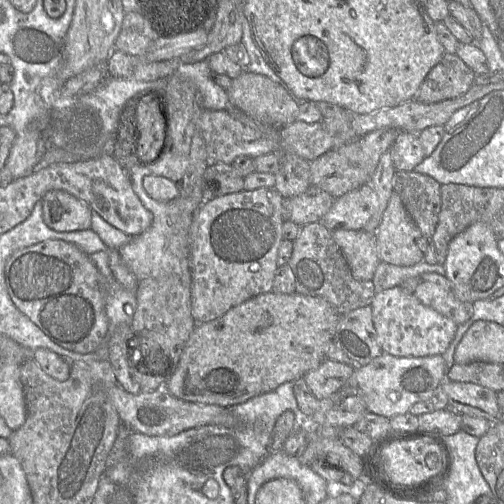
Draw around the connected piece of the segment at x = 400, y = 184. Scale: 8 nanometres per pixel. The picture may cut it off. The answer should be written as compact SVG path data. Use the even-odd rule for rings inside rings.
M396 171L393 179L393 189L397 193L423 237L430 237L436 229L441 210L441 185L431 176L415 171Z

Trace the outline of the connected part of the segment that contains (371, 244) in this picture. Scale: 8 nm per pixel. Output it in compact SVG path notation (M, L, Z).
M337 229L331 234L345 256L352 275L359 281L372 280L380 263L375 233Z

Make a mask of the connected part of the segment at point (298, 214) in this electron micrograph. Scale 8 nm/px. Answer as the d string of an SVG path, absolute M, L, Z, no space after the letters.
M311 185L305 192L292 198L286 198L284 201L285 221L290 220L299 226L321 221L324 215L333 205L335 198L323 189Z

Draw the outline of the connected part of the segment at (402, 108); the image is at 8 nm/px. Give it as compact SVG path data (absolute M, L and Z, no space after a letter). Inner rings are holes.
M474 79L474 83L465 92L465 94L460 97L455 97L454 99L448 99L432 104L426 104L415 99L411 99L395 107L382 109L370 114L352 115L351 128L359 137L371 131L383 128L394 128L401 131L419 133L428 127L443 126L455 111L481 99L493 91L495 91L495 84L475 84Z

